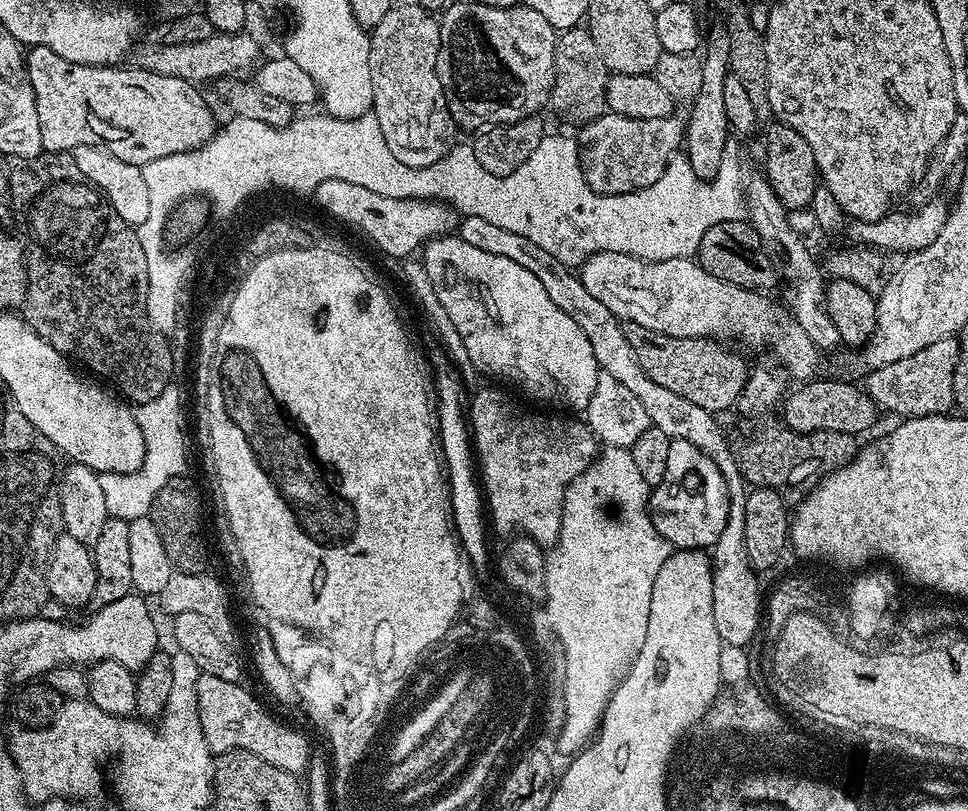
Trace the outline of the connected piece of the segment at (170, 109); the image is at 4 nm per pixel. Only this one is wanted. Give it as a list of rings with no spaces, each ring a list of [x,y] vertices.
[[[31,45],[24,57],[26,83],[34,94],[38,112],[38,134],[42,136],[44,152],[67,152],[73,148],[104,147],[122,162],[145,165],[154,158],[182,154],[207,144],[218,131],[201,90],[195,83],[180,77],[152,73],[135,66],[105,66],[103,64],[71,64],[46,46]]]

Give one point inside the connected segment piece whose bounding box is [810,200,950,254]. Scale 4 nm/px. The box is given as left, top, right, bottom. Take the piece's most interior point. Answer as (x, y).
(907, 232)

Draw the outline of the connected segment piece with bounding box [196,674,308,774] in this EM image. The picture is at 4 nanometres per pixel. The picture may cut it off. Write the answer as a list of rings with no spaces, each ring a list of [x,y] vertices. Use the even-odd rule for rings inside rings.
[[[203,674],[197,678],[196,710],[208,748],[214,754],[244,748],[270,762],[270,766],[278,766],[278,770],[300,774],[308,764],[307,738],[298,729],[275,720],[242,685]]]

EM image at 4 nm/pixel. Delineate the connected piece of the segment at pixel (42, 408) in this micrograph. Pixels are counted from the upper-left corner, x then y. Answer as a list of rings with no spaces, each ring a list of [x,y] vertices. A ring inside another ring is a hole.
[[[85,379],[81,384],[12,384],[6,392],[16,403],[15,411],[24,415],[40,434],[45,435],[57,453],[65,452],[69,461],[91,468],[97,474],[137,472],[142,466],[144,439],[133,409],[117,399],[111,391],[103,392]]]

